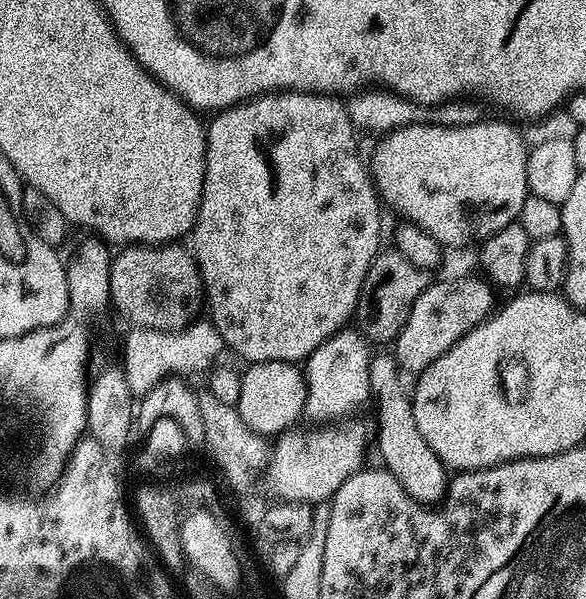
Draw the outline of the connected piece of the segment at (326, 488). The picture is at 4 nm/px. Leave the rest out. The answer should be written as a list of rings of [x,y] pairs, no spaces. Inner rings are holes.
[[[344,419],[338,423],[327,423],[322,427],[307,427],[311,429],[303,430],[300,427],[292,427],[284,430],[274,438],[271,456],[265,470],[267,485],[281,501],[305,501],[308,503],[327,503],[331,496],[360,469],[364,468],[363,456],[367,453],[367,441],[369,445],[369,429],[363,421],[359,419]]]

